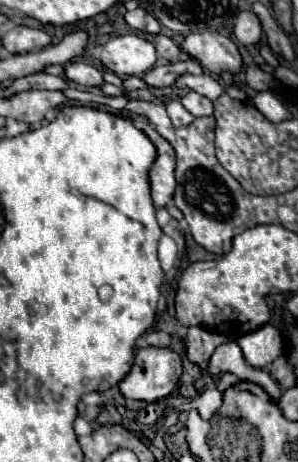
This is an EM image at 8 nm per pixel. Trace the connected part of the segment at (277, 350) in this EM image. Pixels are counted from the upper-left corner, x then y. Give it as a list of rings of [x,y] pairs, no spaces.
[[[264,325],[258,331],[246,333],[236,339],[244,359],[252,367],[268,367],[276,357],[282,355],[282,333],[274,325]]]

